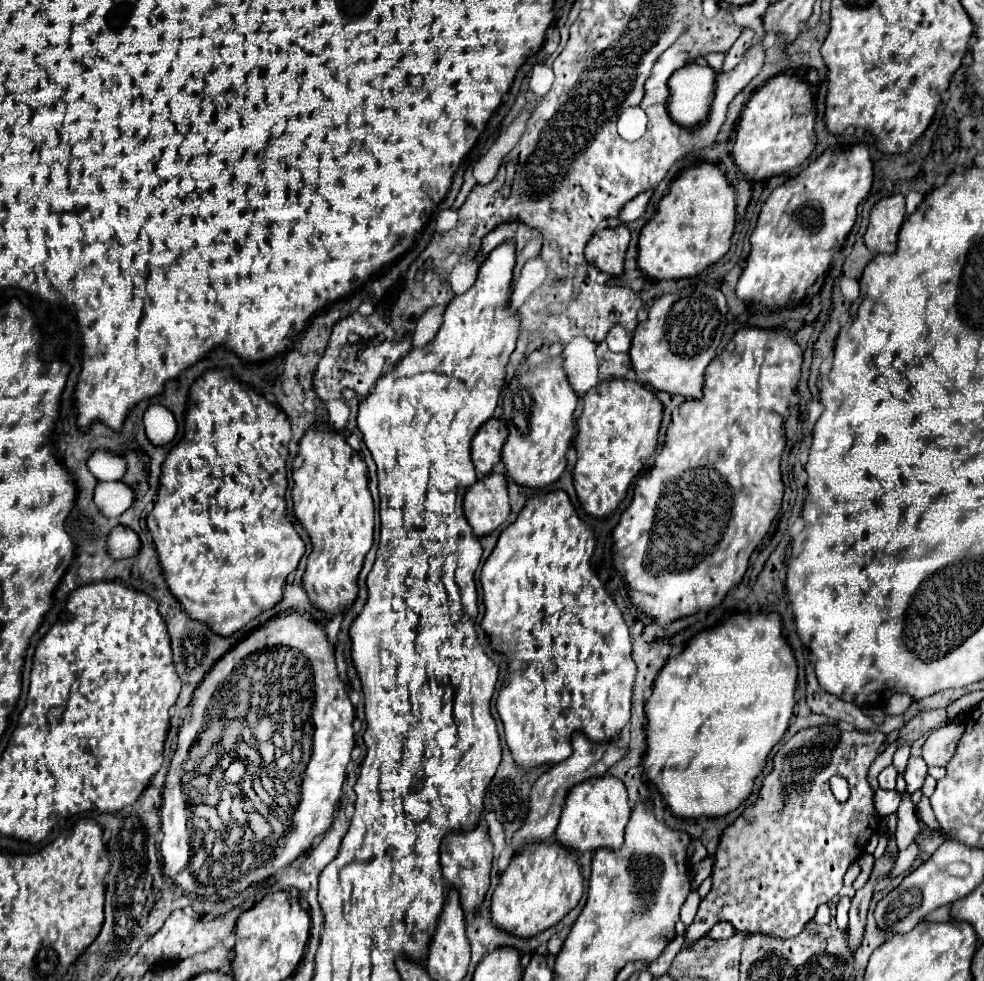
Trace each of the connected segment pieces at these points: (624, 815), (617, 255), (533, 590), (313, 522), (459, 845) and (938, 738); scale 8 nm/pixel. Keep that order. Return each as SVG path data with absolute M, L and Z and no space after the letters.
M612 776L586 780L570 790L562 810L560 824L554 832L554 842L576 854L594 852L598 848L618 850L624 842L624 828L628 818L630 818L630 806L622 782L618 782Z
M622 224L598 230L586 246L586 260L602 272L620 276L624 272L624 256L630 242L630 230Z
M556 490L556 492L542 494L542 496L532 496L526 502L526 506L518 514L518 518L502 530L496 548L492 550L492 554L488 556L488 560L482 566L480 582L482 582L484 608L486 610L484 610L484 618L482 618L480 626L486 632L486 636L490 638L492 650L504 654L508 660L506 688L500 688L500 694L496 698L496 710L498 710L498 716L504 724L506 742L508 742L508 748L512 752L514 764L518 768L536 768L542 764L550 764L550 766L560 764L562 760L566 760L572 754L570 742L572 742L572 734L576 730L582 730L594 742L610 742L610 740L618 738L630 722L630 698L632 698L632 684L634 684L634 676L636 676L636 668L634 668L634 660L632 660L632 638L630 638L628 626L624 624L622 612L618 610L618 606L608 596L602 582L598 580L598 576L590 568L590 556L594 552L594 546L596 546L594 532L576 516L576 510L574 510L570 498L566 496L566 492Z
M310 430L300 440L294 460L294 516L312 542L302 586L314 608L334 616L350 608L358 596L358 574L366 552L372 548L374 504L368 492L366 464L346 444L342 432Z
M478 824L478 828L472 828L470 832L450 832L442 840L440 848L440 862L442 862L442 872L444 880L450 886L458 886L460 892L460 902L466 912L466 916L472 916L478 906L484 900L484 894L490 886L490 868L492 868L492 842L488 836L488 830Z
M960 720L934 730L922 748L922 758L926 760L926 764L946 766L952 760L962 734L964 734L964 724Z

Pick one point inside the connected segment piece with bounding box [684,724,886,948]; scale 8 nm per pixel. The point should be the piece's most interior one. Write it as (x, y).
(780, 860)

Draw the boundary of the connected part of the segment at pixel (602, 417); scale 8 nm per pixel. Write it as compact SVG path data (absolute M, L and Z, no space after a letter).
M622 378L604 380L584 394L582 414L576 420L578 432L574 438L574 448L578 452L574 488L588 516L606 518L618 508L628 492L628 486L658 444L660 422L662 404L640 382Z

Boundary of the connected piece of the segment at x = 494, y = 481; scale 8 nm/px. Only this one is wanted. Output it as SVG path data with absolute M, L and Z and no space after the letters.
M490 472L466 488L464 516L478 536L490 534L508 520L510 502L506 476Z

